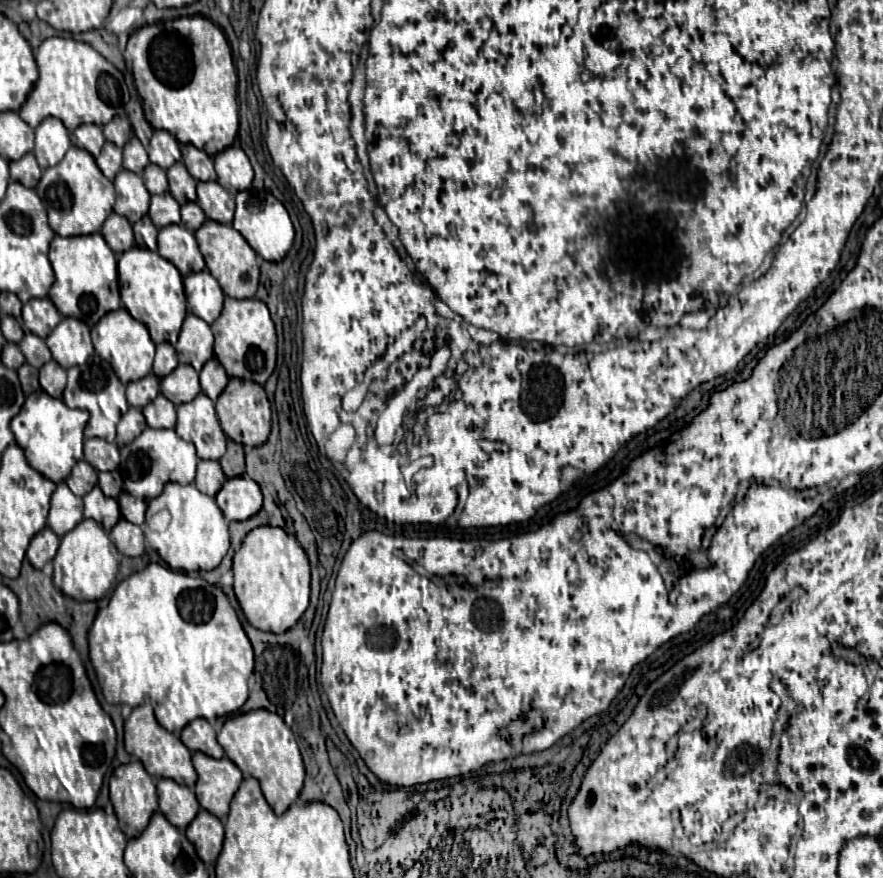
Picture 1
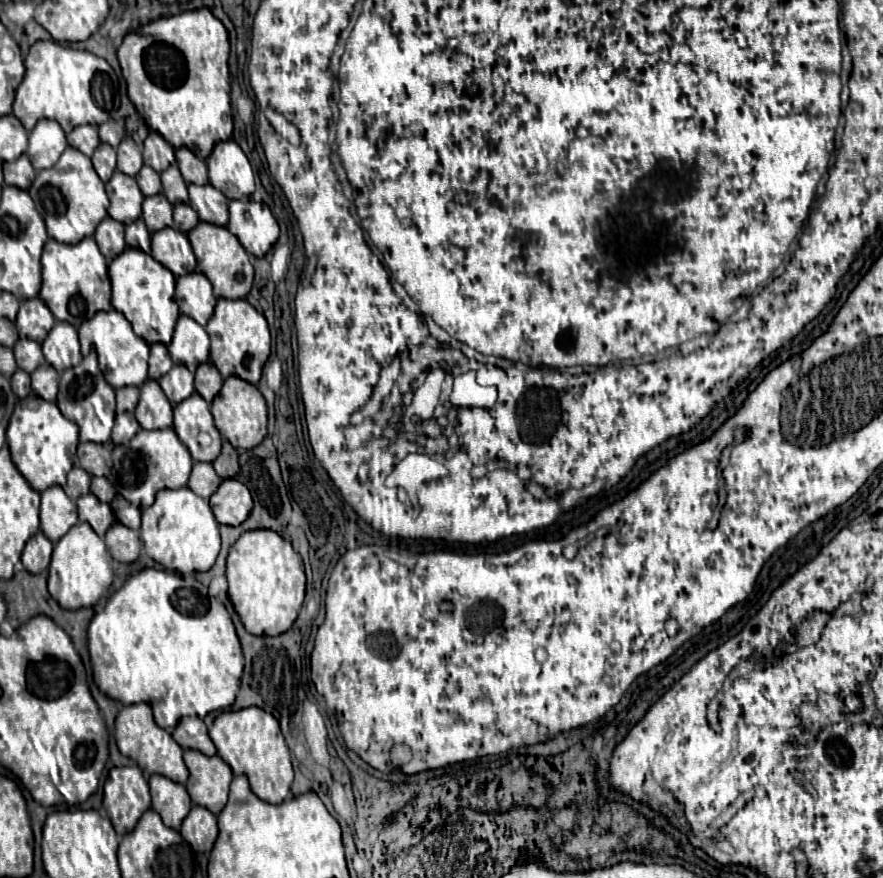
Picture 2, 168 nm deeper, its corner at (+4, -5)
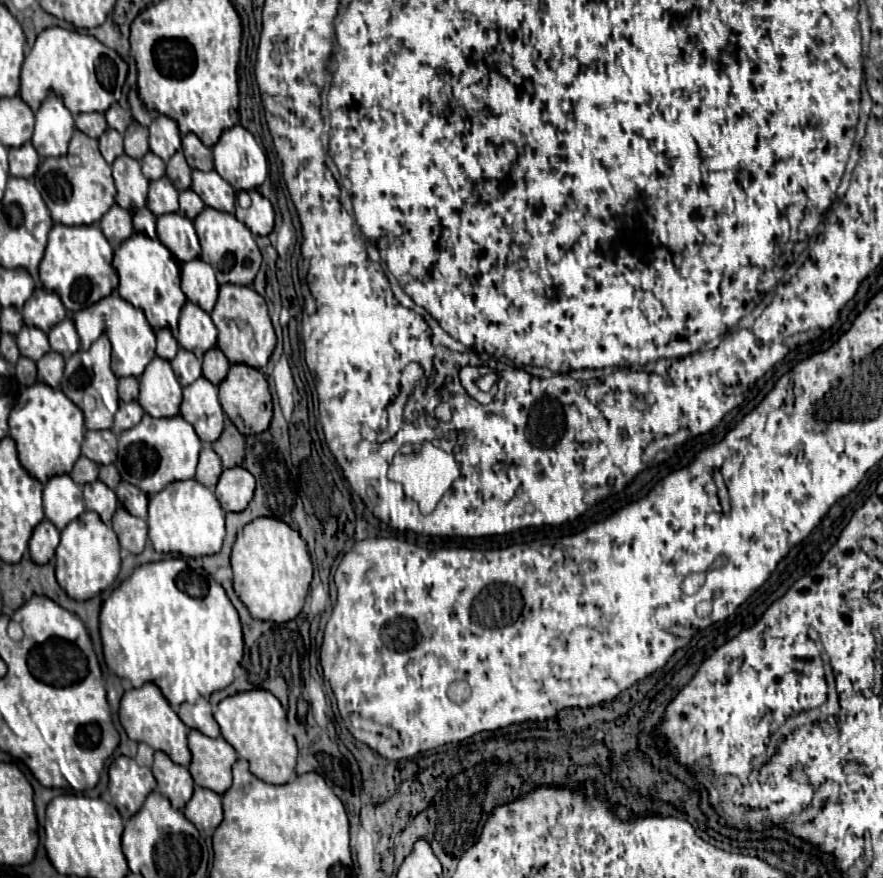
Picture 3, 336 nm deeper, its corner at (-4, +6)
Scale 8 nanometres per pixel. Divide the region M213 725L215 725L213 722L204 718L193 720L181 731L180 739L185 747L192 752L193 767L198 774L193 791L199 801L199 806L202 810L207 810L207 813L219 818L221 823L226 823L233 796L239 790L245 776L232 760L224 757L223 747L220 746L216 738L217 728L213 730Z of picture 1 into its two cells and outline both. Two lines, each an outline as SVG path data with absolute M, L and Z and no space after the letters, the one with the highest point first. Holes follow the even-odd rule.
M199 718L190 722L181 731L180 739L190 752L200 752L211 758L224 758L223 747L217 742L217 728L213 730L213 722Z
M200 752L192 753L192 763L198 774L193 791L199 806L226 823L233 796L239 790L244 775L229 758L215 759Z

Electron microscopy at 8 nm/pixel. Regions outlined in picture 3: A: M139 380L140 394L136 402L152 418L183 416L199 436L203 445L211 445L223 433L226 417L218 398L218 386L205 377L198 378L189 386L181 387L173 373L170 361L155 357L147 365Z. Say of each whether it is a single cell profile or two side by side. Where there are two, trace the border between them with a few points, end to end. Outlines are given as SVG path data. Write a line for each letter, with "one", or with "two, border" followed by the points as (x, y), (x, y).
A: two, border (182, 387), (179, 405), (180, 414)

